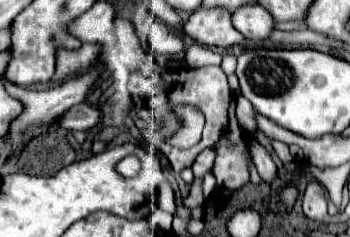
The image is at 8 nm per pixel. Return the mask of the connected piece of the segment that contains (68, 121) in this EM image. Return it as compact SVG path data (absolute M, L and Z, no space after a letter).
M80 103L80 105L76 105L74 109L70 109L68 113L64 113L64 115L56 121L56 125L66 127L66 129L86 131L86 129L94 127L94 125L100 121L100 117L102 117L100 111L88 107L86 103Z

